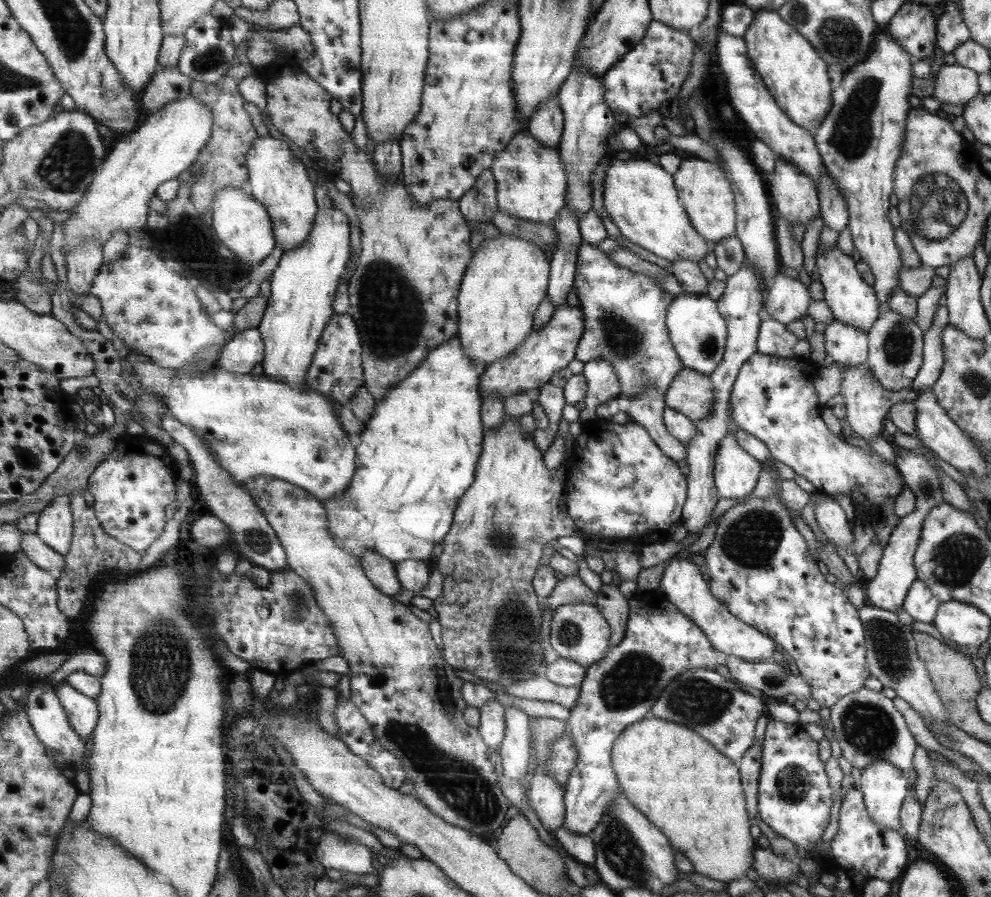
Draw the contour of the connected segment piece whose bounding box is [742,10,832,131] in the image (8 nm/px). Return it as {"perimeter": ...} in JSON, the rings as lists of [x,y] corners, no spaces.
{"perimeter":[[[759,10],[754,12],[753,20],[748,24],[742,37],[749,44],[749,60],[757,64],[756,72],[765,76],[765,84],[769,84],[769,92],[777,96],[776,105],[796,125],[813,131],[825,120],[829,108],[832,107],[832,94],[829,90],[829,76],[825,72],[825,61],[820,54],[809,45],[797,29],[781,20],[776,12]]]}

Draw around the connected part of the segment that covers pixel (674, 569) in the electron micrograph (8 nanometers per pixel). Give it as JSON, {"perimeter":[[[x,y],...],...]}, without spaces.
{"perimeter":[[[673,555],[669,559],[669,562],[663,567],[657,592],[663,594],[671,604],[693,620],[708,637],[712,647],[719,652],[745,662],[767,661],[767,658],[773,654],[773,650],[775,650],[774,640],[729,614],[728,608],[725,608],[712,596],[705,575],[701,575],[690,558],[679,558],[679,556]]]}

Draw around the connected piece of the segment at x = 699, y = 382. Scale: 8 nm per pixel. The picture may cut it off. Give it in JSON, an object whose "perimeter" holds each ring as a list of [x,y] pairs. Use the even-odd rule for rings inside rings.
{"perimeter":[[[688,368],[678,372],[663,395],[667,408],[683,414],[692,422],[709,416],[714,406],[712,381],[708,376]]]}

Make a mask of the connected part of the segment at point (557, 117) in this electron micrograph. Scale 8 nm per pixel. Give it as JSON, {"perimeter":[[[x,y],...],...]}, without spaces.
{"perimeter":[[[554,96],[547,103],[539,105],[539,109],[529,119],[527,132],[543,147],[556,148],[563,134],[564,114],[559,100]]]}

